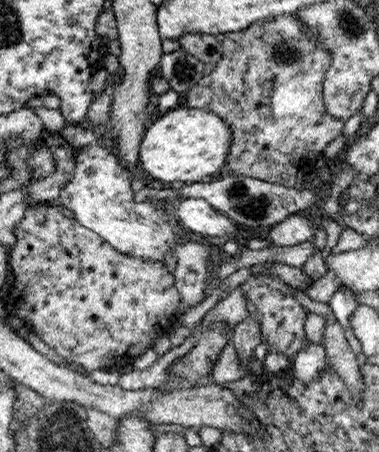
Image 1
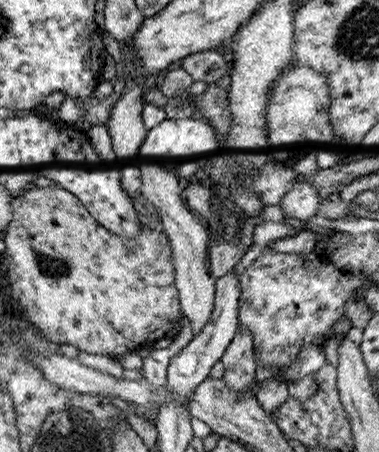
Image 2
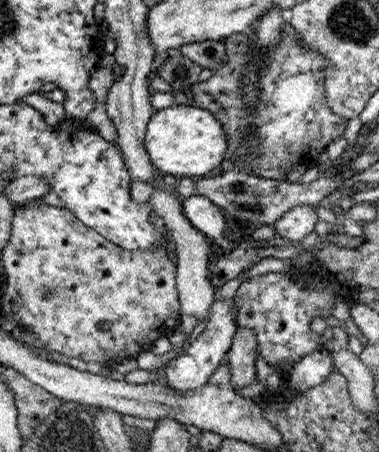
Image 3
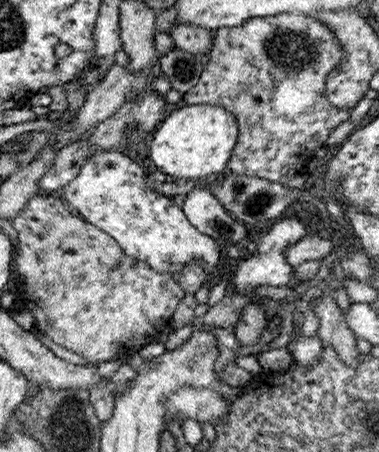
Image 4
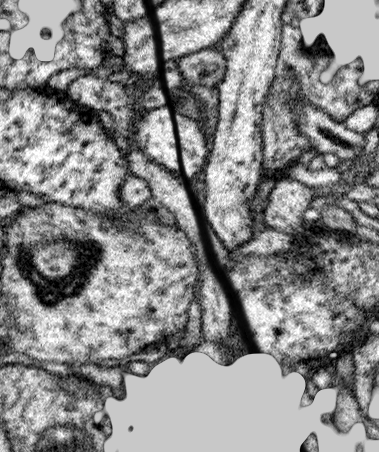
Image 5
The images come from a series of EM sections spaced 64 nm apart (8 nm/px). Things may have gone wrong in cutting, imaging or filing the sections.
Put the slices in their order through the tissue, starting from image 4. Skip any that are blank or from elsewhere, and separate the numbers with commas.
4, 1, 3, 2, 5

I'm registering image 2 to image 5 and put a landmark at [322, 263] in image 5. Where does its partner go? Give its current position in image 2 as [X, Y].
[333, 243]

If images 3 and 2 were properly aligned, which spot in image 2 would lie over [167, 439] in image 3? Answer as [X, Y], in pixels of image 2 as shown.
[173, 432]

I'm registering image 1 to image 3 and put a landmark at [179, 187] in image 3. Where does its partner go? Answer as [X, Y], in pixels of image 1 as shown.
[173, 192]

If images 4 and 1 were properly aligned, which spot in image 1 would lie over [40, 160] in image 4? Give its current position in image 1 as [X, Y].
[45, 169]

